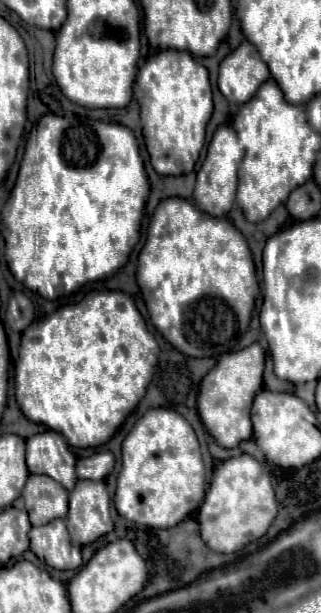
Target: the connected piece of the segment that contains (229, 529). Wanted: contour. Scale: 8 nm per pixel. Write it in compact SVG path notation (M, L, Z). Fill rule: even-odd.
M249 454L223 460L215 466L211 486L199 508L197 520L203 542L215 552L235 552L245 544L261 538L277 516L277 500L271 478L265 468Z

